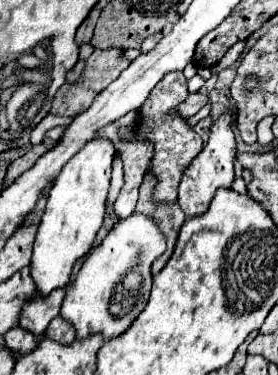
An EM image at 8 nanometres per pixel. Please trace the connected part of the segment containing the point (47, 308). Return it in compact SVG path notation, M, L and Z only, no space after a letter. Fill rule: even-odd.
M86 256L76 262L72 270L70 282L66 287L52 292L52 294L48 296L48 300L46 300L46 298L40 300L38 296L34 296L32 300L28 300L28 304L24 304L24 308L22 308L22 312L20 312L20 320L18 320L18 324L20 324L24 330L32 332L34 336L44 334L44 330L48 328L48 324L52 322L52 318L56 318L56 316L60 314L64 292L66 292L66 288L73 282L85 259Z

